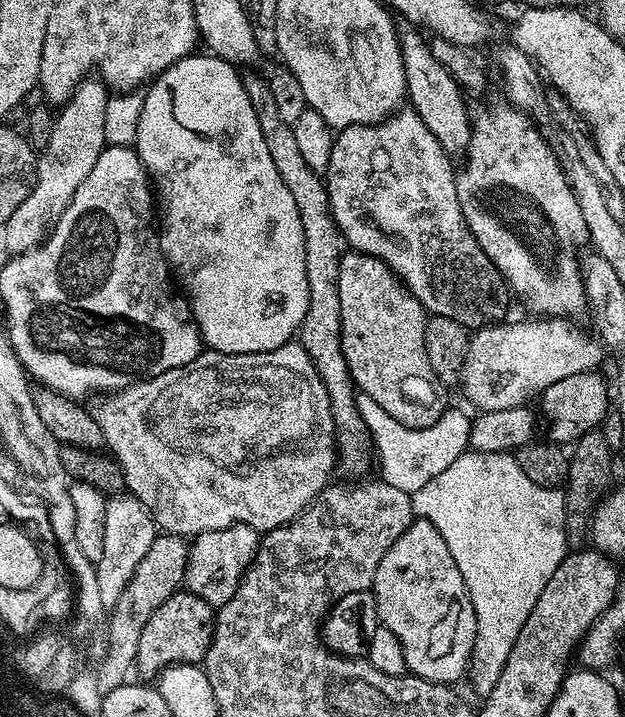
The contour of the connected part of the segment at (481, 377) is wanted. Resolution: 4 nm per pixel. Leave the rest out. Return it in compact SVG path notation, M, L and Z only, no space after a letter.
M528 318L521 324L489 324L487 328L477 328L471 333L468 352L464 355L462 373L462 389L472 404L477 404L485 412L506 410L510 407L527 405L528 399L546 390L546 386L554 386L561 378L581 371L579 362L588 362L592 358L592 349L597 341L584 340L584 336L576 328L571 328L564 318Z

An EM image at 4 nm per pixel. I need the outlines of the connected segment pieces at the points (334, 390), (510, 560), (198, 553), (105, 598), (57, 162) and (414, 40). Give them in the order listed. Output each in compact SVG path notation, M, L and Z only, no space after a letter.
M256 70L243 73L244 89L246 94L250 94L254 114L258 114L258 126L262 130L262 138L266 141L266 150L270 158L274 158L274 166L278 166L278 174L282 174L282 182L286 182L286 190L294 194L294 206L298 206L298 218L302 218L302 234L306 238L306 282L310 290L310 302L306 310L306 318L300 323L298 343L310 354L326 386L326 394L330 398L339 471L341 473L344 471L348 476L360 476L368 468L370 435L359 416L356 405L358 392L352 383L352 375L346 366L340 341L340 307L338 306L338 270L342 255L340 229L336 227L332 217L332 208L328 204L328 190L321 173L312 171L302 158L297 139L294 138L293 125L282 122L282 117L278 115L278 106L274 102L274 94L270 94L267 79L263 75L260 77L258 73L259 71Z
M468 450L456 461L450 463L450 466L447 466L442 474L438 474L436 478L427 482L426 486L422 486L420 490L412 493L411 498L413 513L421 520L430 521L438 530L438 534L446 542L446 546L458 566L458 574L462 574L462 578L466 582L468 597L474 606L476 615L476 641L472 647L470 677L472 676L472 684L476 687L477 697L486 697L490 694L490 690L494 690L494 682L498 682L498 674L502 674L502 666L506 666L506 658L510 658L510 650L514 650L514 642L518 638L522 626L526 626L526 618L530 618L530 610L534 610L534 602L538 602L538 594L542 594L542 590L546 590L546 582L550 582L550 574L554 574L554 570L558 570L558 566L564 561L565 555L569 551L568 529L564 515L564 492L559 487L543 488L536 485L522 472L512 454Z
M231 524L222 530L203 532L191 541L188 549L183 587L202 598L202 602L206 602L214 610L220 609L223 604L230 602L230 598L234 598L240 581L256 557L261 539L261 533L245 524Z
M131 494L113 496L106 506L106 531L104 533L102 558L96 565L98 591L105 609L112 609L134 576L138 564L146 557L151 544L158 535L156 523L142 501Z
M86 78L80 82L71 99L55 115L48 146L37 157L35 185L29 196L52 196L52 200L60 196L65 206L69 205L106 147L105 120L109 99L109 89L102 80Z
M404 22L399 25L397 36L399 38L400 53L403 58L403 72L407 80L407 97L412 110L419 114L426 128L434 135L445 153L465 151L471 136L471 115L468 116L465 95L457 81L445 67L431 54L426 40L411 24Z

